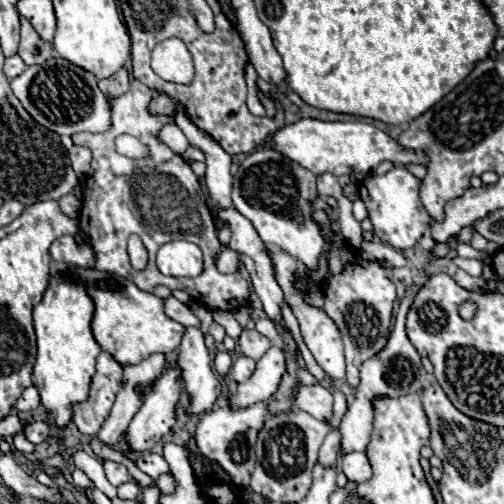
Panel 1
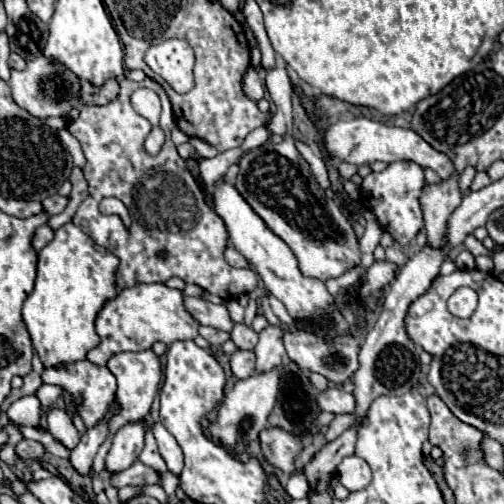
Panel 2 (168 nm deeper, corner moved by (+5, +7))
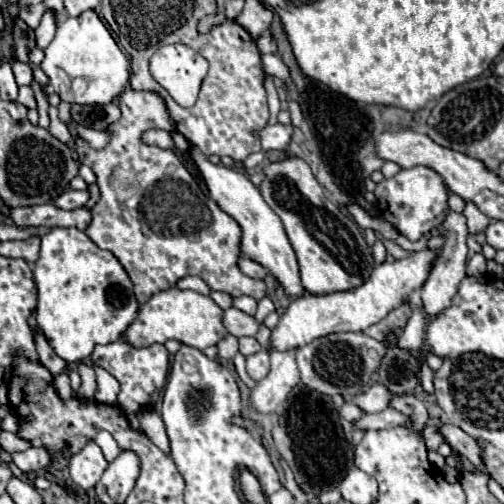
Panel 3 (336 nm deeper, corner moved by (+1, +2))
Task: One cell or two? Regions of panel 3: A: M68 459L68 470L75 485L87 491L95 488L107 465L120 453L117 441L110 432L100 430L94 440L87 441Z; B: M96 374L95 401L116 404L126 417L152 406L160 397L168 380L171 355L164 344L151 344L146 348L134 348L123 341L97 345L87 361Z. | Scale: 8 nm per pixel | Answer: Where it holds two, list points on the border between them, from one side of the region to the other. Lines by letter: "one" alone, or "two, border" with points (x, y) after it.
A: two, border (94, 440), (102, 452), (109, 463)
B: two, border (90, 359), (100, 365), (119, 386), (115, 400), (116, 403)

